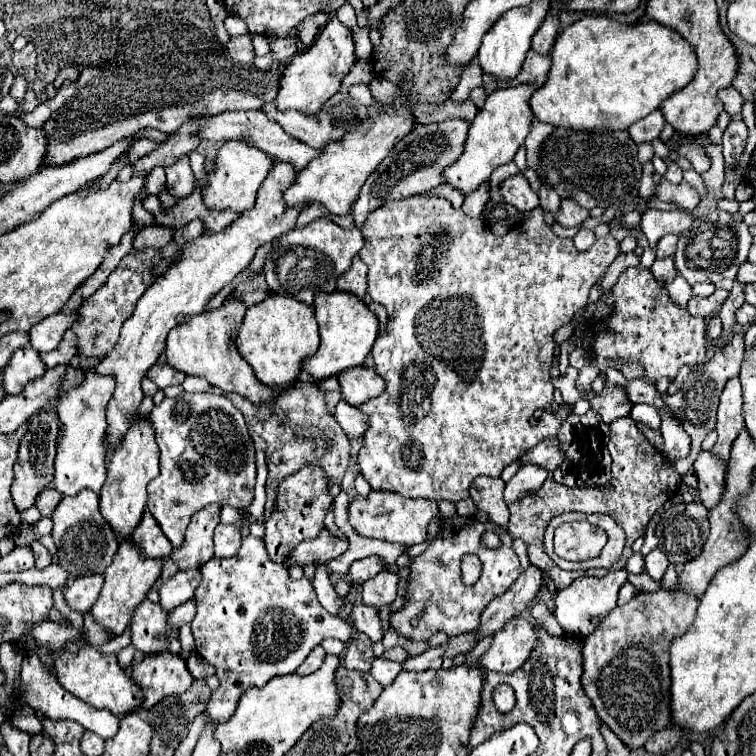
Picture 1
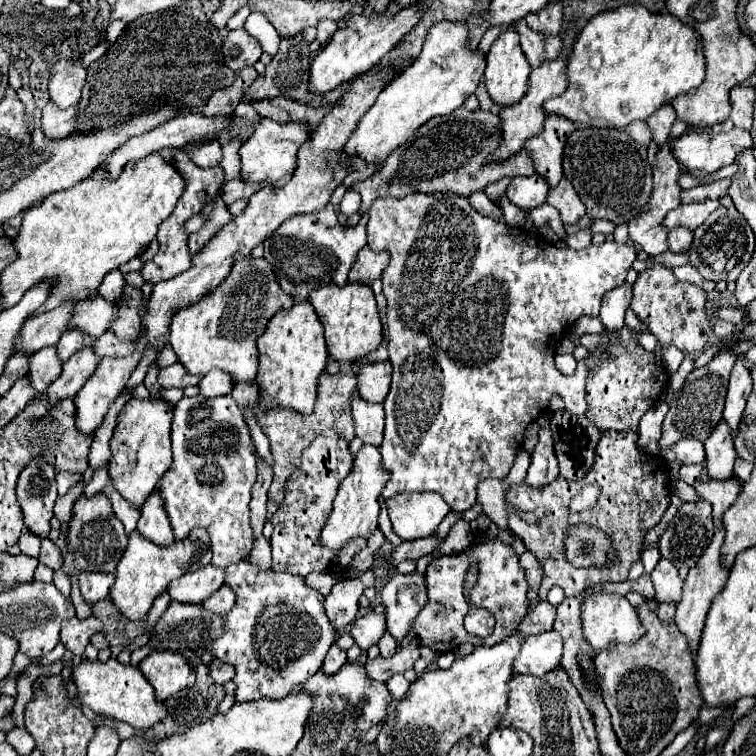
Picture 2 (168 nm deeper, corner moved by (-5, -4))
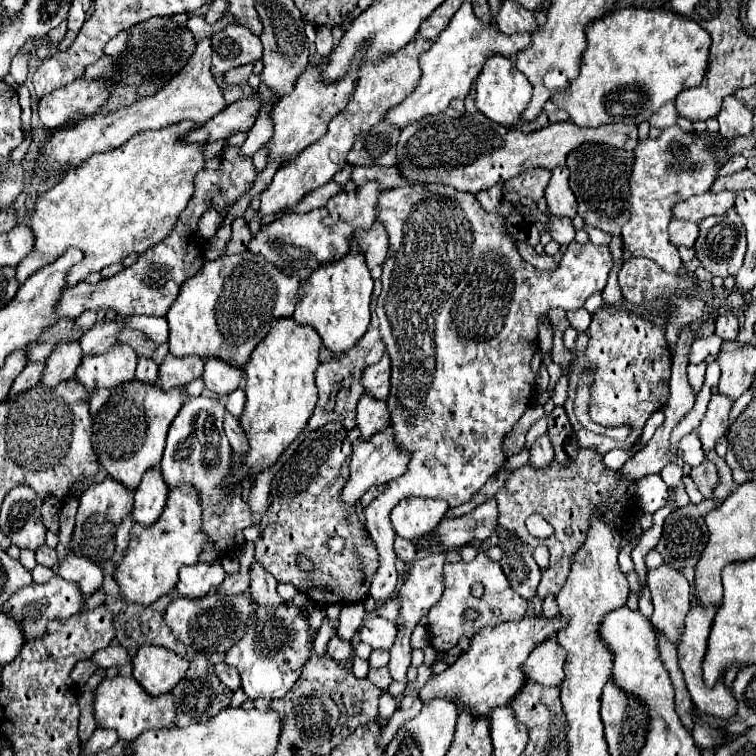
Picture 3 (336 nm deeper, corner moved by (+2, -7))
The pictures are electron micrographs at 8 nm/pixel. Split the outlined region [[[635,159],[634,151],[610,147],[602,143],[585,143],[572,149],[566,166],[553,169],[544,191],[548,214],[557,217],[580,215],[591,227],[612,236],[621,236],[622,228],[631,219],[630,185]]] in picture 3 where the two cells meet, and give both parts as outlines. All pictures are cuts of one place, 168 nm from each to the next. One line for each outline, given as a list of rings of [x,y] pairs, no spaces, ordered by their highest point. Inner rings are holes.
[[[585,143],[572,149],[566,157],[566,167],[569,168],[569,185],[578,204],[578,215],[591,227],[601,229],[612,236],[621,236],[622,228],[631,219],[630,185],[635,159],[634,151],[610,147],[602,143]]]
[[[566,166],[553,169],[551,180],[544,191],[547,213],[550,216],[573,219],[578,215],[578,204],[568,181],[569,174],[569,168]]]

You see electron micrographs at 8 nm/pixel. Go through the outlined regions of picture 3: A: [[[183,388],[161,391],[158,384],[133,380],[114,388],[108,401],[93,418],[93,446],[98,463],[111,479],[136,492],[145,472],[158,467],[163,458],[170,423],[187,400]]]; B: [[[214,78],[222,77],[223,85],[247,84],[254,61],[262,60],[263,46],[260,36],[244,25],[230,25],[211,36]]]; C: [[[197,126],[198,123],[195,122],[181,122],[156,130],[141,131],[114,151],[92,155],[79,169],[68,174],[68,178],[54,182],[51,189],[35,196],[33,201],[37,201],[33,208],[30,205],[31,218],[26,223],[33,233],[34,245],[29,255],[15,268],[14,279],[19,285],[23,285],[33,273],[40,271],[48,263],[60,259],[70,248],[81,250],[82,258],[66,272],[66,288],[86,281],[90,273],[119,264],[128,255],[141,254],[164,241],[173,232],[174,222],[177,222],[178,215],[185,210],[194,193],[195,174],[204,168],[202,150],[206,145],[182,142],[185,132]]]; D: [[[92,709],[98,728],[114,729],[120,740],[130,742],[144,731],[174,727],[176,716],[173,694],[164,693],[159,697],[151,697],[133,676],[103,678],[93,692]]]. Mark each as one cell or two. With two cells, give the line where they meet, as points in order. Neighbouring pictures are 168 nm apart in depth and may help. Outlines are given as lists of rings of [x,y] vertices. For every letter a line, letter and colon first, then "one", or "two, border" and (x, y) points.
A: one
B: two, border (251, 64), (249, 62), (234, 66), (221, 76)
C: one
D: one

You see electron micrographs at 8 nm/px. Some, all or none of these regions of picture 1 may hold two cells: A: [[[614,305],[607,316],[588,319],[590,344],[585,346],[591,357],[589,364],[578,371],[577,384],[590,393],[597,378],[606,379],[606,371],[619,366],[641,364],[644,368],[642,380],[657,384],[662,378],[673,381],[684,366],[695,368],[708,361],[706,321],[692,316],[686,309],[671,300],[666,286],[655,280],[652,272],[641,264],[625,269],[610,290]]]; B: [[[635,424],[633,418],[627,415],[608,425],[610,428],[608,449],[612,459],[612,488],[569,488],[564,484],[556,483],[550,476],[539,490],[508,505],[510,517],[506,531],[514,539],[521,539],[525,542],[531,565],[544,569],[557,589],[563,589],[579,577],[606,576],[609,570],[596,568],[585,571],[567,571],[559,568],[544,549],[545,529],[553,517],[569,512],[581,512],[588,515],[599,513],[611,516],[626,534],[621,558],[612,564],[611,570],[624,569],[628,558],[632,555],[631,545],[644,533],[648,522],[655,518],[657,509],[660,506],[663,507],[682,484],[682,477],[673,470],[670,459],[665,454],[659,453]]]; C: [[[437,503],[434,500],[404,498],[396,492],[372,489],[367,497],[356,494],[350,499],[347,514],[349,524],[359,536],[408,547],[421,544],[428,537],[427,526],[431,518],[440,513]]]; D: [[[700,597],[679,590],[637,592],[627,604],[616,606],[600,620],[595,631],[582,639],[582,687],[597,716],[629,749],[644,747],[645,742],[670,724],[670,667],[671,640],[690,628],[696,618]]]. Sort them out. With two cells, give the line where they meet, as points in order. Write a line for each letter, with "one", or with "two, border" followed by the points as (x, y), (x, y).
A: one
B: one
C: one
D: one

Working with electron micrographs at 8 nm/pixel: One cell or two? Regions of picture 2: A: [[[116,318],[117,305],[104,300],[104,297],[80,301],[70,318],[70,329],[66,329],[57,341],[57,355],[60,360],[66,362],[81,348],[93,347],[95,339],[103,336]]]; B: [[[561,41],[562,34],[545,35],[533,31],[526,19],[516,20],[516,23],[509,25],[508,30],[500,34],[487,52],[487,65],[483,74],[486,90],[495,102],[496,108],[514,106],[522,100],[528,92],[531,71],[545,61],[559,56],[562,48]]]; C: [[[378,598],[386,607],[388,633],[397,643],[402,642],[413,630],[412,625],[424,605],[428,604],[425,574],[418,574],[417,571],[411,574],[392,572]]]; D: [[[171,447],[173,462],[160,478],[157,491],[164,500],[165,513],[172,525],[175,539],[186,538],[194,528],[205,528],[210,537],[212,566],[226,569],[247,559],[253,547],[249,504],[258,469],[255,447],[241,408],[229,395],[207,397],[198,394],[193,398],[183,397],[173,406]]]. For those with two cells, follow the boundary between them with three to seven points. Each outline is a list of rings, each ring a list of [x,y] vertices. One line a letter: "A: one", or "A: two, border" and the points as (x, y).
A: two, border (69, 329), (82, 330), (94, 339)
B: two, border (513, 25), (517, 33), (520, 49), (532, 69)
C: one
D: one

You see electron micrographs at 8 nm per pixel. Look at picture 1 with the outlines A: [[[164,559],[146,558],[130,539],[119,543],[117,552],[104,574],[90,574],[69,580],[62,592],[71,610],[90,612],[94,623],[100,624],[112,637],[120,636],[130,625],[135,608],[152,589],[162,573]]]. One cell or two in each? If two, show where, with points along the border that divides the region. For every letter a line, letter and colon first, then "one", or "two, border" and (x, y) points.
A: two, border (102, 574), (103, 582), (100, 592), (90, 611)

